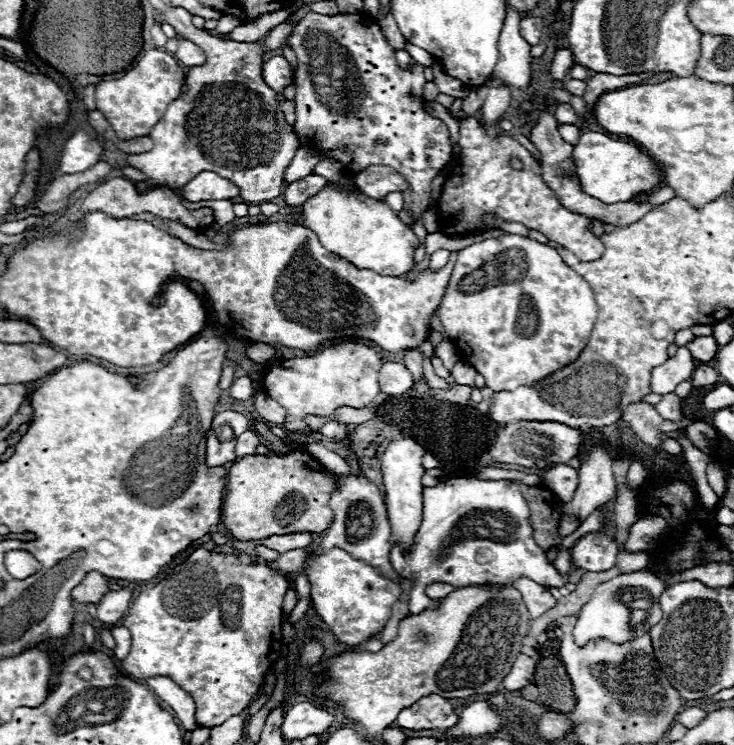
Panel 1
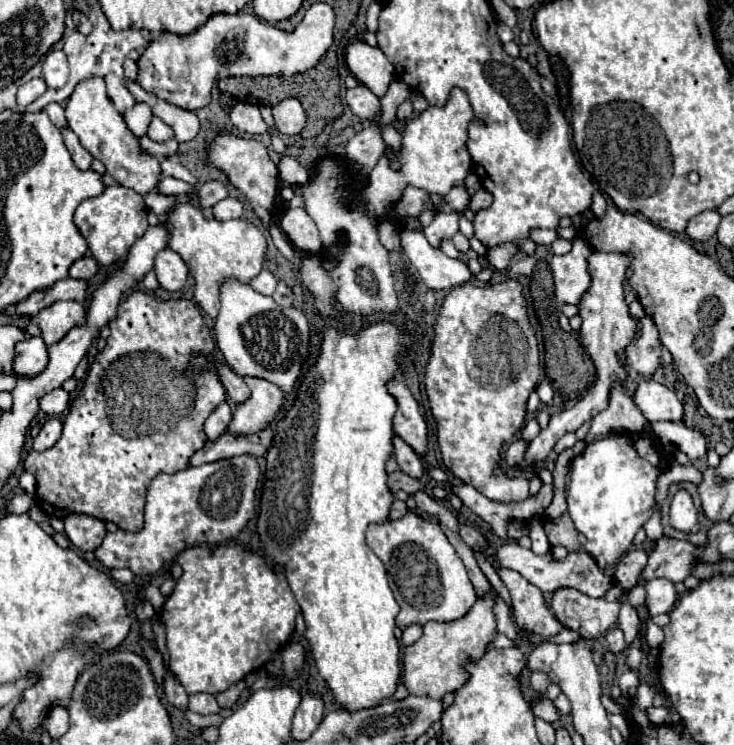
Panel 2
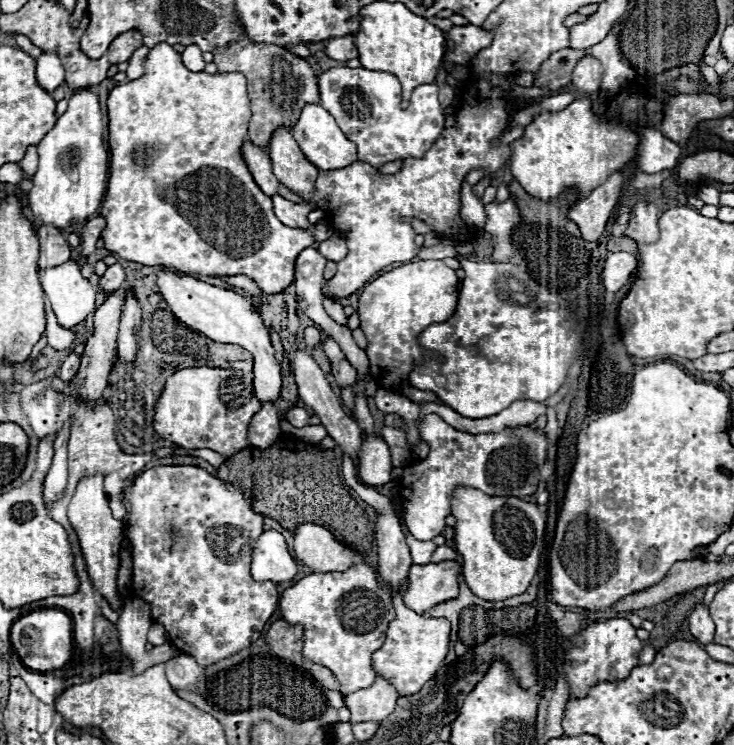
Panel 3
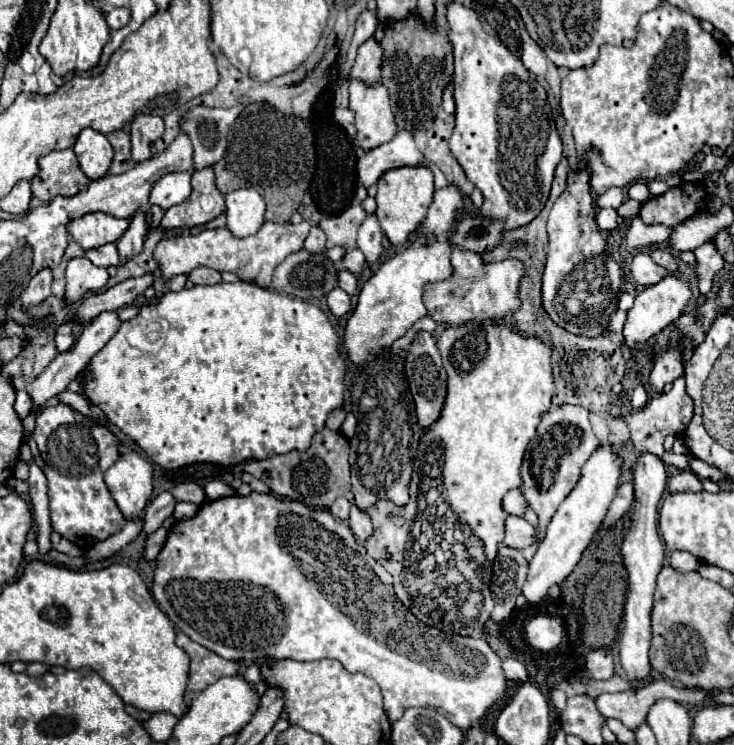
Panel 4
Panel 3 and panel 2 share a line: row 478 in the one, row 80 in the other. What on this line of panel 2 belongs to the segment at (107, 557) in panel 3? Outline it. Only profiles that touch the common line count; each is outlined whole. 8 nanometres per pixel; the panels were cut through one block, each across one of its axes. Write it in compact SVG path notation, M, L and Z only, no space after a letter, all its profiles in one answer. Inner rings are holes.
M94 76L90 80L82 80L78 88L74 88L66 106L66 118L74 134L80 138L80 144L94 158L102 160L106 166L106 172L114 176L122 186L142 196L156 190L160 182L160 162L154 156L140 152L138 138L126 128L122 114L114 108L112 100L106 94L106 86L102 78Z

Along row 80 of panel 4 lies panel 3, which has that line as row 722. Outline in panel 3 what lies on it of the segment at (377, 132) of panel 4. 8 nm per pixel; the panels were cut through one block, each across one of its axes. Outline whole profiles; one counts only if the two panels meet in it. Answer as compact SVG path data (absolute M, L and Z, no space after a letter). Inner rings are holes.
M376 676L376 682L370 688L346 696L346 706L352 712L350 722L382 722L394 712L396 700L398 692L394 692L382 676Z

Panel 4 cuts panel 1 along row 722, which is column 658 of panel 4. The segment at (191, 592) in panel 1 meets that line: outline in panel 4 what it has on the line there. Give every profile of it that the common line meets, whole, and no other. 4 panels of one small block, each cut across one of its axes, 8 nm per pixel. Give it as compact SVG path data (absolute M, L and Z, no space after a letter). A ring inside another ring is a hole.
M700 182L670 188L664 196L648 200L640 208L640 218L648 224L666 224L674 228L686 218L694 216L706 204L706 192Z

